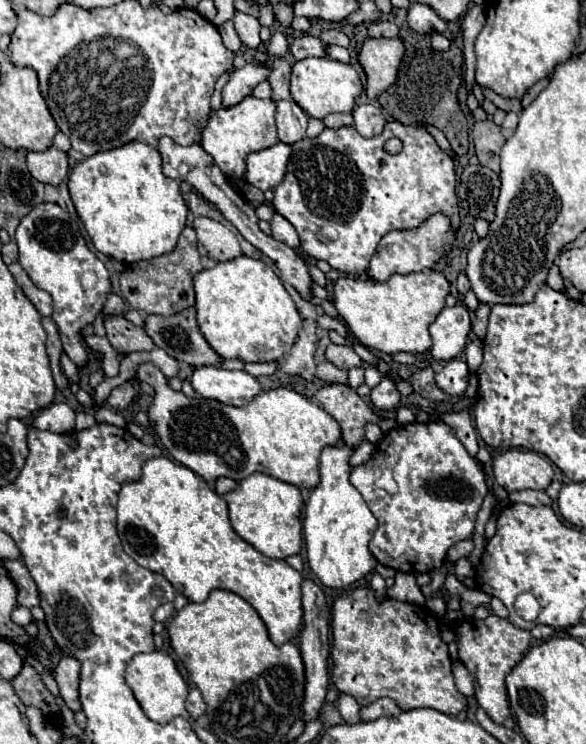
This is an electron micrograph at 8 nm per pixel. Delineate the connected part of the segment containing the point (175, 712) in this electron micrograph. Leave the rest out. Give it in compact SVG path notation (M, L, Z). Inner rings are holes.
M158 650L148 654L136 654L132 662L126 668L126 684L134 692L138 704L142 706L144 714L156 722L156 724L168 724L176 716L186 716L186 696L188 696L188 684L180 676L174 660Z

